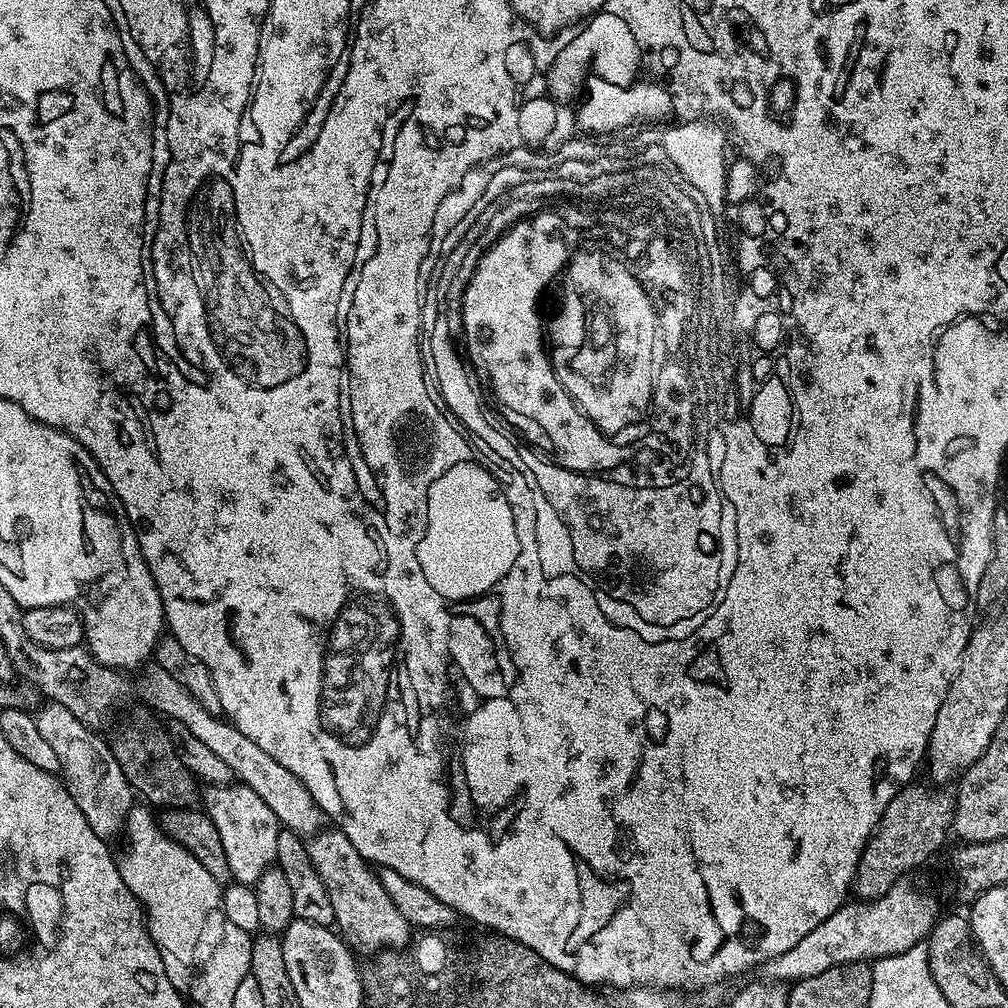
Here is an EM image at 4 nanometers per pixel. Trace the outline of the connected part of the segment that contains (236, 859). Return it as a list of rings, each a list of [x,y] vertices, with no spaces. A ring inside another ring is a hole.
[[[239,782],[212,786],[207,791],[203,793],[202,804],[206,815],[217,827],[233,877],[239,883],[255,886],[260,876],[276,864],[278,834],[282,831],[282,826],[274,810],[270,810],[270,806],[266,806],[266,802],[262,802],[262,798],[254,794],[254,790]]]

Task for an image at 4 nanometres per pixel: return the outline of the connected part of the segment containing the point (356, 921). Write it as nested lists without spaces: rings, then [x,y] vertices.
[[[332,830],[329,836],[311,841],[308,853],[314,862],[314,870],[318,870],[318,878],[322,878],[322,886],[326,886],[326,894],[330,894],[335,927],[349,948],[357,953],[400,950],[413,939],[413,926],[402,918],[390,895],[382,888],[377,873],[367,860],[362,859],[358,850],[354,850],[344,832]]]

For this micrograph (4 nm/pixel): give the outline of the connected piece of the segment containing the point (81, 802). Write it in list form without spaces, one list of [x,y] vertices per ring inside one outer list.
[[[51,702],[46,706],[35,713],[36,725],[54,754],[58,754],[59,775],[74,807],[86,814],[86,822],[90,822],[90,830],[94,830],[94,834],[105,838],[113,838],[119,832],[121,835],[128,814],[134,807],[134,793],[126,774],[122,774],[122,766],[115,760],[109,745],[104,740],[100,741],[93,729],[78,722],[66,706]]]

